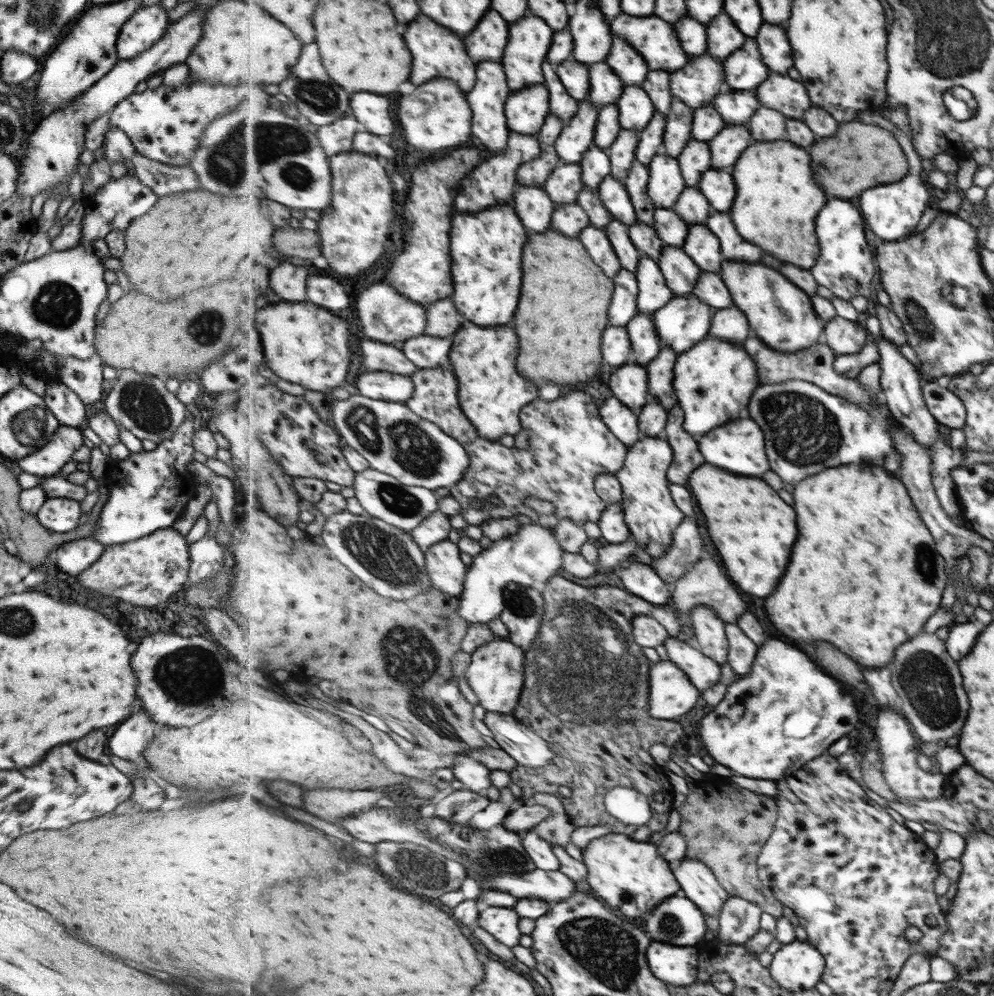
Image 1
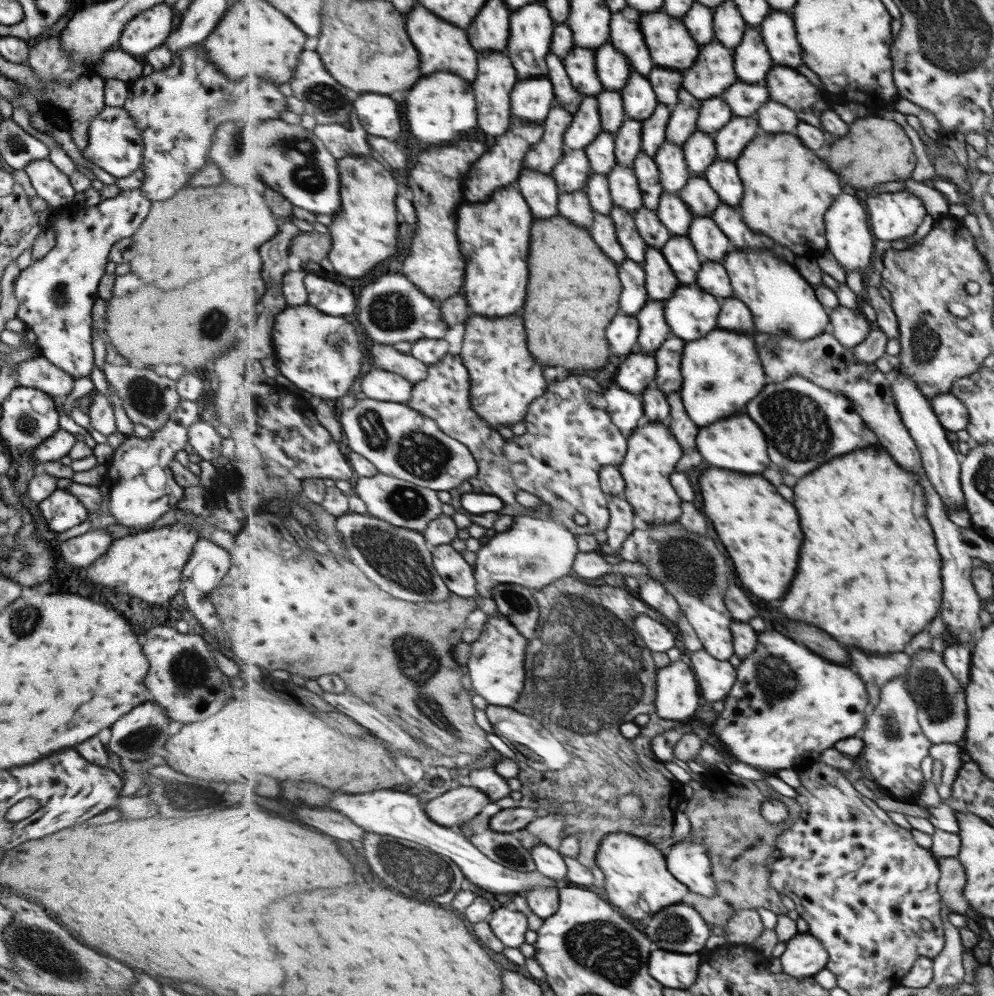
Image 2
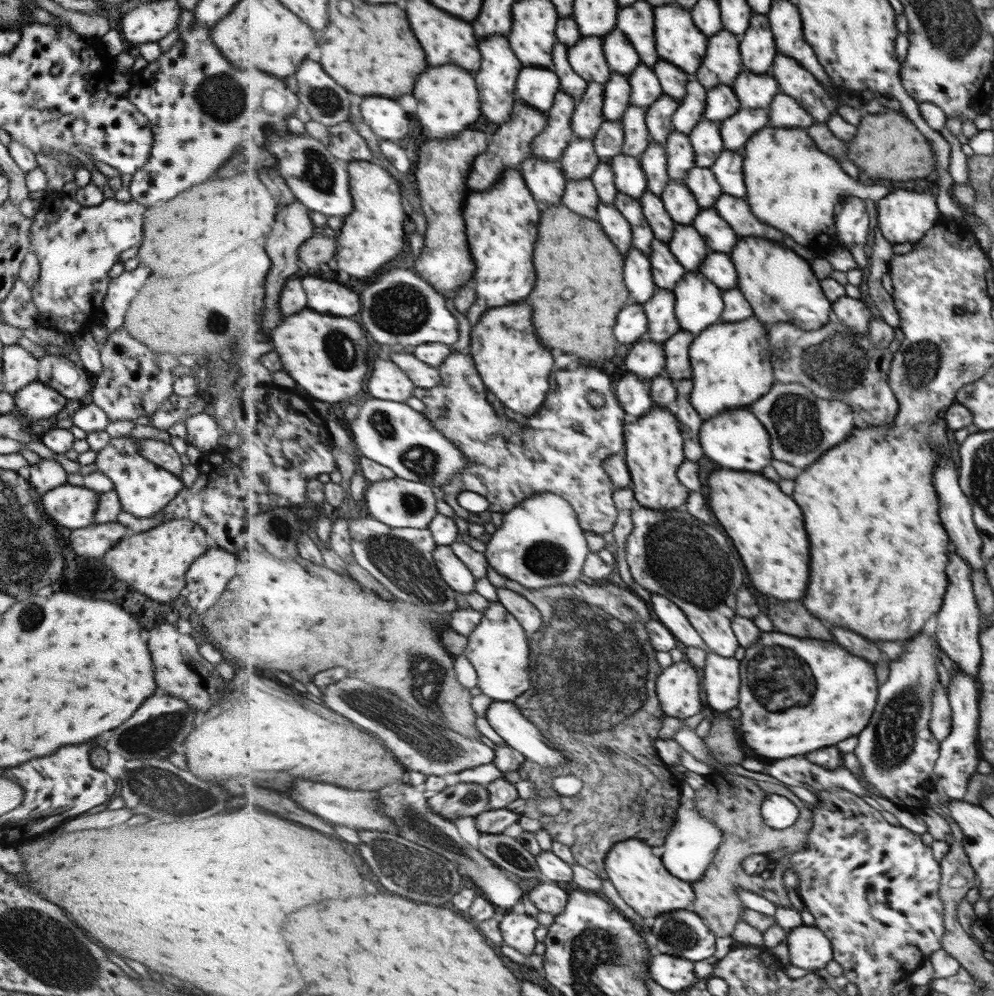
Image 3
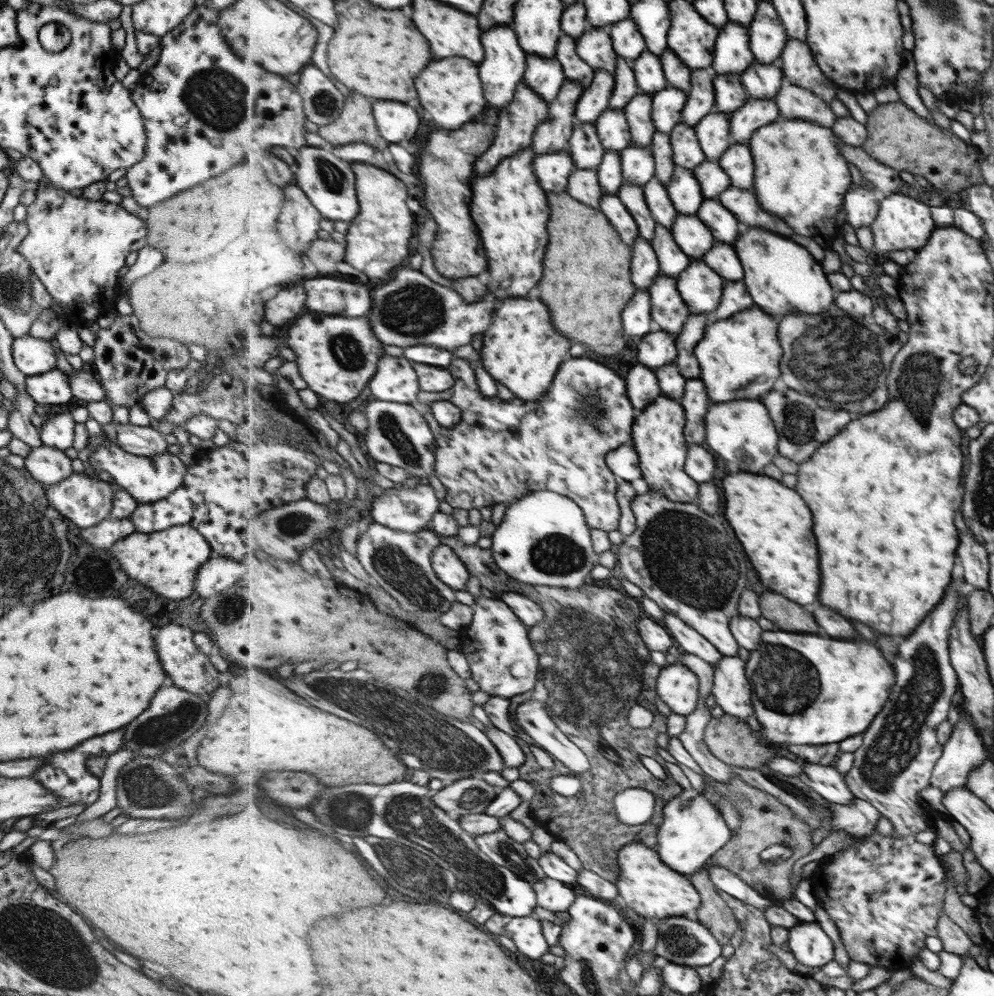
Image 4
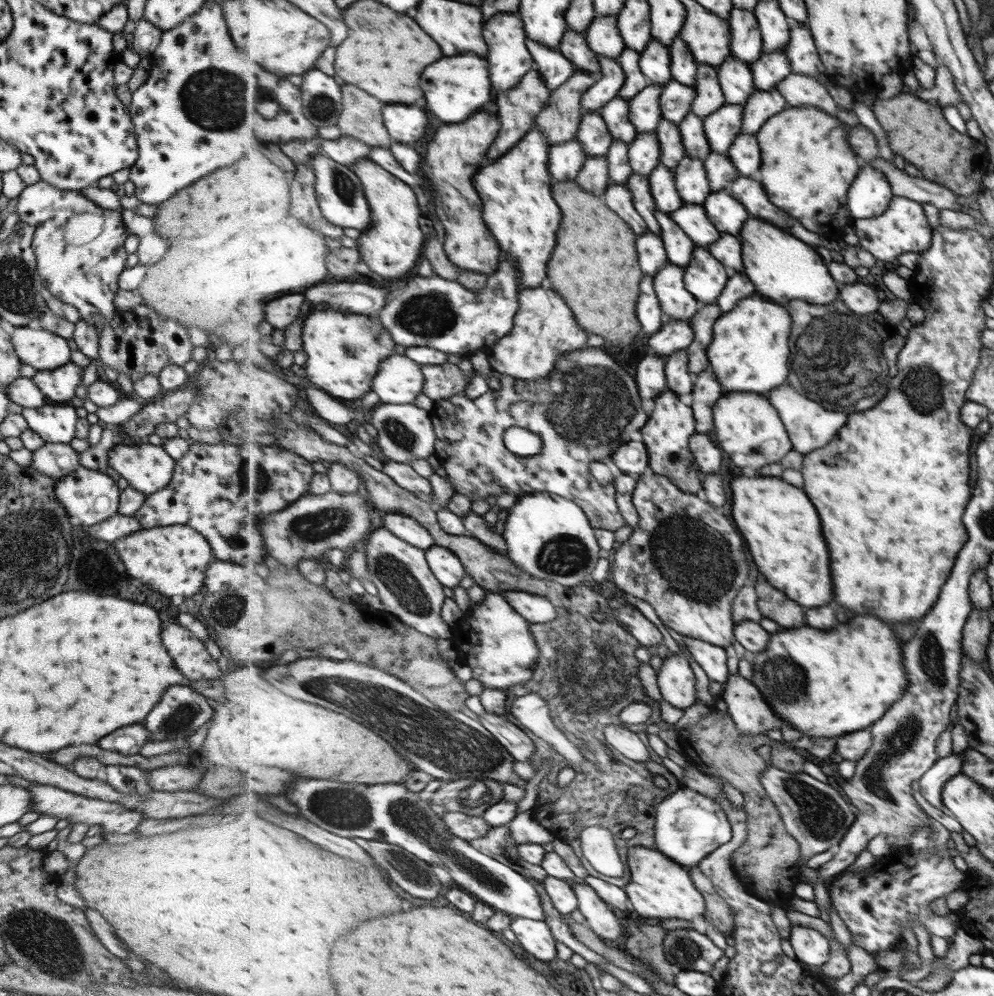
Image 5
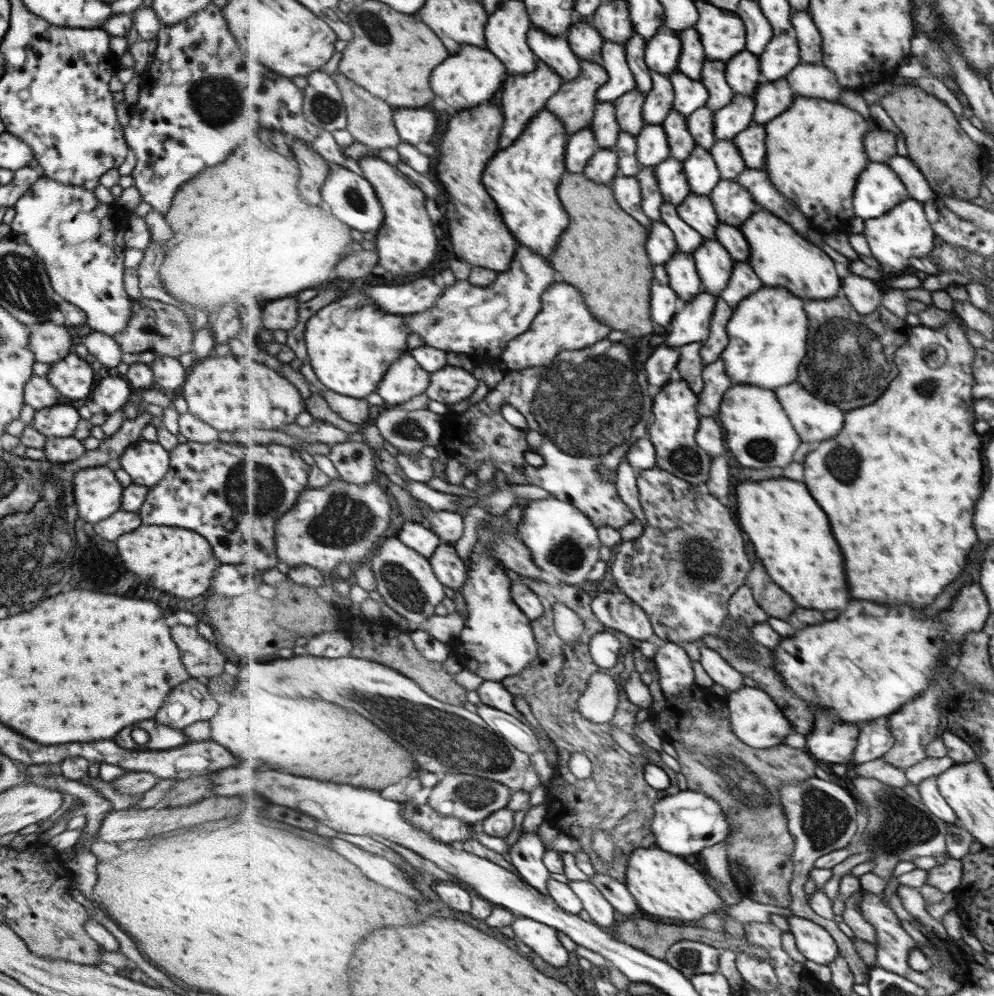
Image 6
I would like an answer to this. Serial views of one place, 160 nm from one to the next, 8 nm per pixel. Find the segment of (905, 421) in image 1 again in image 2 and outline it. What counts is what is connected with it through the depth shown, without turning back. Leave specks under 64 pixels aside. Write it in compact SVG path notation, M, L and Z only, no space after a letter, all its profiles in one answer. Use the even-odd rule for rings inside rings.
M897 367L889 375L893 380L894 395L896 396L902 419L909 429L909 436L912 437L916 443L916 447L919 449L924 472L928 480L931 481L932 487L939 493L946 514L947 509L954 510L958 506L964 507L963 488L959 488L959 460L957 460L955 450L951 448L951 444L945 438L943 426L939 426L940 422L937 422L938 417L935 415L935 410L931 407L931 401L920 392L920 389L915 385L915 381L904 374L903 369Z

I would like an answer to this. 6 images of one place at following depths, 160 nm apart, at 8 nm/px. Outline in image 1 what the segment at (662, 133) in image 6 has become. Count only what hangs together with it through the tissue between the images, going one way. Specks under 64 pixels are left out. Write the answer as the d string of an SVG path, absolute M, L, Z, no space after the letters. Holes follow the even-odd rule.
M615 175L606 176L598 192L601 202L609 210L613 219L623 222L629 228L639 223L635 205L631 202L627 186L622 180L617 180Z

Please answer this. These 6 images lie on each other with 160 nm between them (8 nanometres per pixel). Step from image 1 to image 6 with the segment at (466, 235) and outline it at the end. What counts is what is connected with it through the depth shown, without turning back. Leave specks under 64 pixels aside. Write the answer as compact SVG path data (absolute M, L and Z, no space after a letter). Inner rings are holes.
M545 108L532 118L532 122L524 130L524 134L511 147L498 151L484 172L485 189L499 205L505 226L518 238L520 244L527 246L527 248L531 246L533 250L537 250L545 258L555 252L555 248L559 244L559 238L567 230L569 220L571 220L569 214L565 212L565 206L563 206L560 198L561 180L563 180L564 174L568 170L566 151L568 150L569 140L570 136L566 131L565 123L559 116Z

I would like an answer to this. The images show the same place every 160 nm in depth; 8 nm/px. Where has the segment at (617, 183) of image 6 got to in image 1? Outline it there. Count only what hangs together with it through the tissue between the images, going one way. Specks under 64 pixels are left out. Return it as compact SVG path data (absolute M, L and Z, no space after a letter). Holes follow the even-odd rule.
M590 225L583 229L579 238L593 262L597 262L610 277L615 278L623 270L620 257L617 256L616 249L613 248L612 240L609 240L606 229Z

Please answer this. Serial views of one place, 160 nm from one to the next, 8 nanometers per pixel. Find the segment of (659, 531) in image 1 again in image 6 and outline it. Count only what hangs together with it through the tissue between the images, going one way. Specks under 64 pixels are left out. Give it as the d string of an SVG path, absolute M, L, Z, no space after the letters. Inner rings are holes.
M676 376L654 397L653 412L656 419L649 427L649 439L657 449L658 468L676 473L694 485L709 480L713 459L696 439L701 422L698 411L700 403L700 396L691 388L689 381Z

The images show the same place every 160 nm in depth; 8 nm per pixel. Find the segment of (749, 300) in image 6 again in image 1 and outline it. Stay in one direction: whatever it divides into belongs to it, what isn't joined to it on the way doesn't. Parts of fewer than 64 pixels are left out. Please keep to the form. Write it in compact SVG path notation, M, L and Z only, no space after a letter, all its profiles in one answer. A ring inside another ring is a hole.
M711 335L678 355L674 387L678 404L685 410L685 430L689 430L693 436L703 436L717 426L737 420L741 410L749 406L751 396L759 386L759 376L756 360L753 360L743 345Z

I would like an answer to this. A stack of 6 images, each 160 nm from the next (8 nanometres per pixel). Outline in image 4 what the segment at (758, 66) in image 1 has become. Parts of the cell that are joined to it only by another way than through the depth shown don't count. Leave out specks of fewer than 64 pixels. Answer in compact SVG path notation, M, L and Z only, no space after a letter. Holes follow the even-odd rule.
M772 1L758 3L759 10L749 26L752 51L756 54L757 62L780 63L787 41L791 38Z

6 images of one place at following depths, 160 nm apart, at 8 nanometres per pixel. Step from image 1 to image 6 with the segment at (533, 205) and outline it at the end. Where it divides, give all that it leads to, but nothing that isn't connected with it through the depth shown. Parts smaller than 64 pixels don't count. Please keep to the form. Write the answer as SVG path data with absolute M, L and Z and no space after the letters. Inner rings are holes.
M590 126L571 135L566 151L568 170L574 173L583 173L599 148L595 133Z

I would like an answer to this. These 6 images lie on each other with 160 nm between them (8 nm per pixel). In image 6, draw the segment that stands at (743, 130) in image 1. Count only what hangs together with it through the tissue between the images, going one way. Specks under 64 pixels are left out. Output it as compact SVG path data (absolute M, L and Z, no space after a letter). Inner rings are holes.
M786 78L778 81L764 80L754 96L756 100L754 124L766 125L781 116L789 110L796 97L795 90Z

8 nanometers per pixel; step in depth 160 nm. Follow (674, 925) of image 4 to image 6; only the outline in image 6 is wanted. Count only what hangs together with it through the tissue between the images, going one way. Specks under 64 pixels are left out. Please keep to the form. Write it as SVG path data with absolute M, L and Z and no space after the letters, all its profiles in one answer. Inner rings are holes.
M693 940L680 941L667 953L666 961L685 976L720 972L721 950L707 943Z

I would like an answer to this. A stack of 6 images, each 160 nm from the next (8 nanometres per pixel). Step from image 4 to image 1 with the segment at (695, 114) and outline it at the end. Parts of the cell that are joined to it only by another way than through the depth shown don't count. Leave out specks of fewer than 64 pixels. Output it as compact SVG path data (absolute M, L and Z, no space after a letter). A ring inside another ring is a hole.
M674 97L667 118L663 152L678 158L692 139L694 109L688 107L682 98Z

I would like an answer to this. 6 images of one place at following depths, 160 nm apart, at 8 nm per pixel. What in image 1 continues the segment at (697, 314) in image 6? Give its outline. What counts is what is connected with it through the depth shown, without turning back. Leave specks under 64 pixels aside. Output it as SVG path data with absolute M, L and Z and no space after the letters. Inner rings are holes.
M633 361L625 363L610 376L609 387L613 396L620 398L634 411L643 408L651 398L648 368Z

